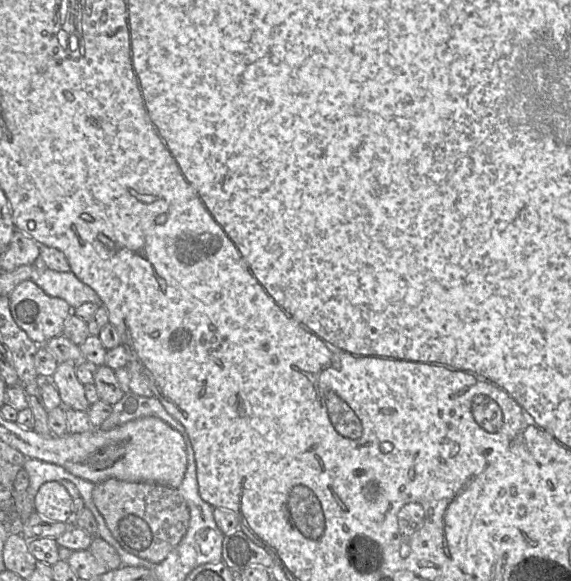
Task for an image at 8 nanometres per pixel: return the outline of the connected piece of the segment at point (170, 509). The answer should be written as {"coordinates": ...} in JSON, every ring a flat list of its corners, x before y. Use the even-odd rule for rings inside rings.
{"coordinates":[[109,479,95,485,94,504,112,536,128,553,152,563,160,563,185,536,190,511,176,488,156,483]]}

